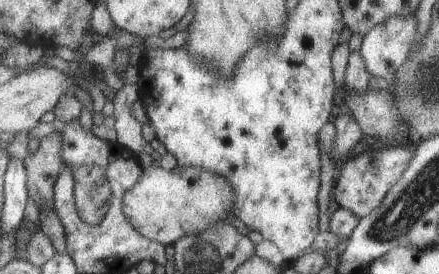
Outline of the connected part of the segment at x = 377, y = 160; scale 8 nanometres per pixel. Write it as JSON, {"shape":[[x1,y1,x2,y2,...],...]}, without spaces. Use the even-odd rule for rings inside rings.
{"shape":[[379,144,371,151,349,160,341,168,339,178,335,182,335,190,333,190,339,207,349,210,359,219,371,213,382,202,387,192,400,180,411,161,413,153,413,147,409,144,398,145,397,147]]}

